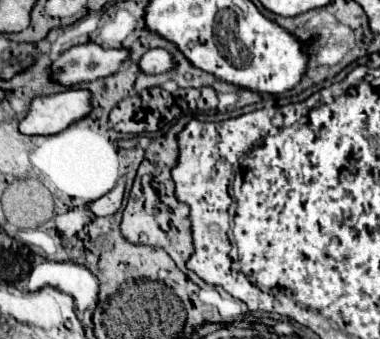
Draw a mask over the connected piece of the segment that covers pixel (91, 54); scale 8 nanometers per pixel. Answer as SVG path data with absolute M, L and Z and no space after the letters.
M96 43L76 45L60 53L54 63L54 79L64 87L94 81L116 73L122 61L128 59L126 49L102 49Z

